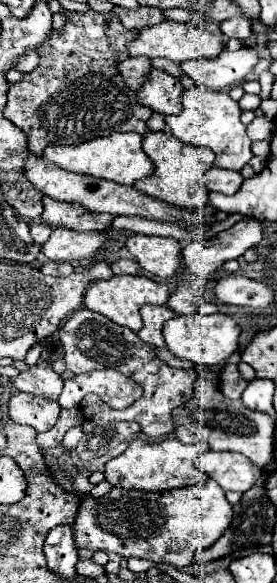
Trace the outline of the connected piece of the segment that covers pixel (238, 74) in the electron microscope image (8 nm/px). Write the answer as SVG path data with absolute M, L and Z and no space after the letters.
M243 45L239 51L223 51L217 59L195 59L181 63L181 69L195 79L195 83L205 85L213 91L225 91L241 85L241 81L259 63L259 53L255 47Z

